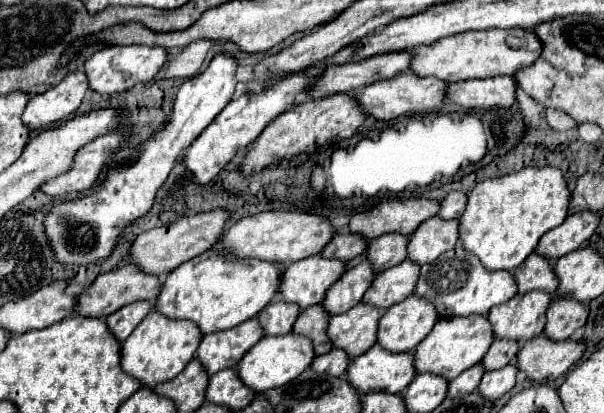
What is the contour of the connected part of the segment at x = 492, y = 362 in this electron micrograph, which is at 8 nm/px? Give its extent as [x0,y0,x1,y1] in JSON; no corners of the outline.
[482,341,520,371]

